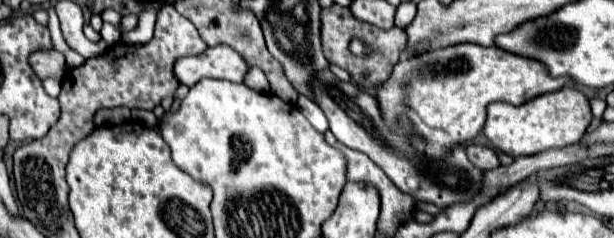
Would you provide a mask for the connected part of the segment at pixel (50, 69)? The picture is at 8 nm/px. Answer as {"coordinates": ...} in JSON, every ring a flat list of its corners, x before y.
{"coordinates":[[56,49,50,51,38,51,34,55,30,55,30,65,34,67,34,71,38,73,40,79,46,79,50,75,64,75,64,67,66,61,64,55]]}

